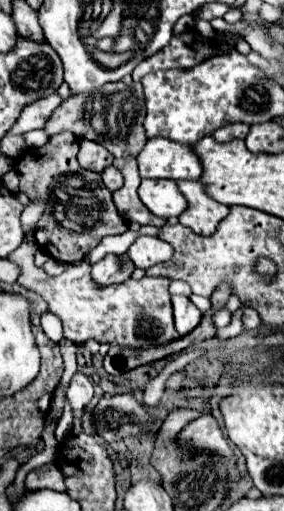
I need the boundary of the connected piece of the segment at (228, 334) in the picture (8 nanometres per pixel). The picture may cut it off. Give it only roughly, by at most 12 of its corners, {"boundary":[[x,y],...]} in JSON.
{"boundary":[[242,306],[236,314],[232,314],[232,322],[216,330],[220,340],[228,340],[238,336],[242,328]]}

